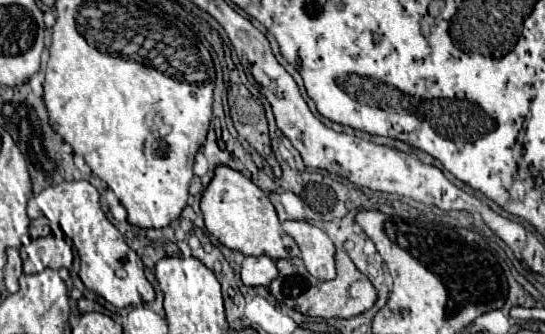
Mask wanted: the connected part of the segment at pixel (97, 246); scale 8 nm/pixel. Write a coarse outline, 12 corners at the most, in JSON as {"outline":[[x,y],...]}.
{"outline":[[93,184],[45,188],[27,215],[57,220],[85,288],[117,308],[155,298]]}

